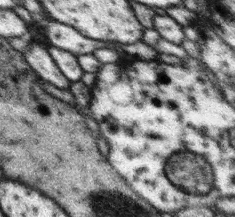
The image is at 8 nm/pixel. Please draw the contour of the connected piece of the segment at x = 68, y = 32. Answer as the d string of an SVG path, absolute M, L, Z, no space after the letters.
M51 22L45 33L51 46L71 52L75 56L93 53L93 50L105 46L105 42L85 38L75 28L71 28L67 24L61 24L61 22Z

